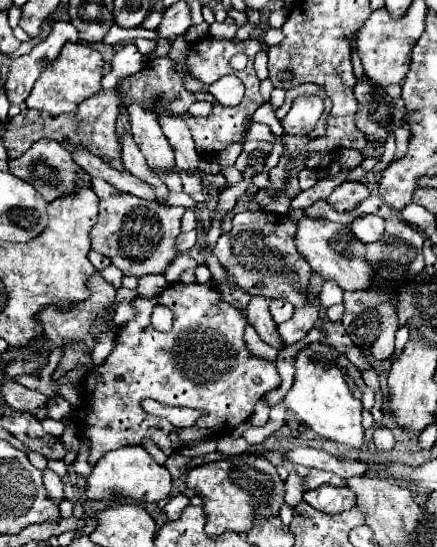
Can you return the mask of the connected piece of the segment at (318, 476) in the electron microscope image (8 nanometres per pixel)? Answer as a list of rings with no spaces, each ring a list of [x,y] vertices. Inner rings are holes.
[[[310,470],[304,478],[304,490],[312,490],[312,488],[318,488],[322,484],[332,484],[332,486],[346,486],[346,480],[344,478],[338,478],[330,472],[324,472],[324,470]]]

